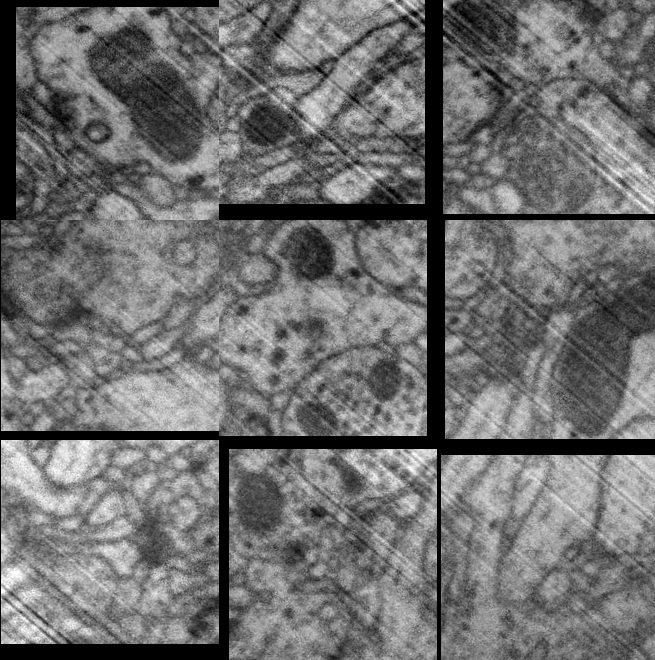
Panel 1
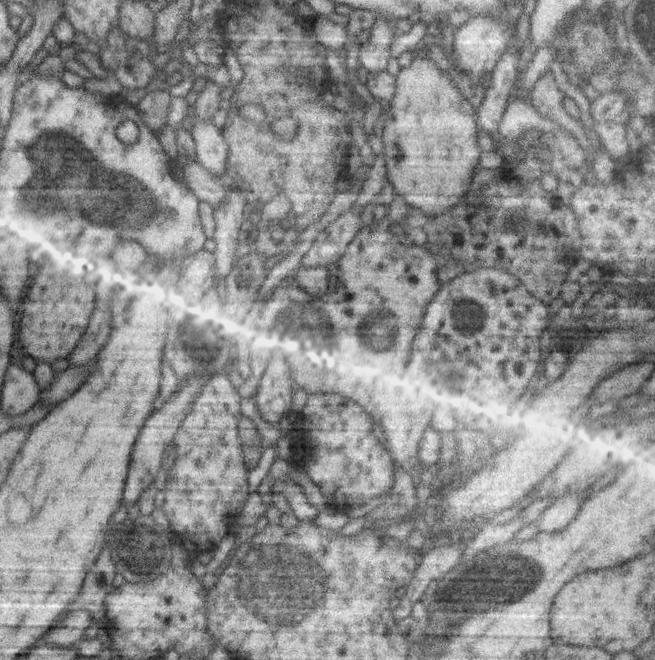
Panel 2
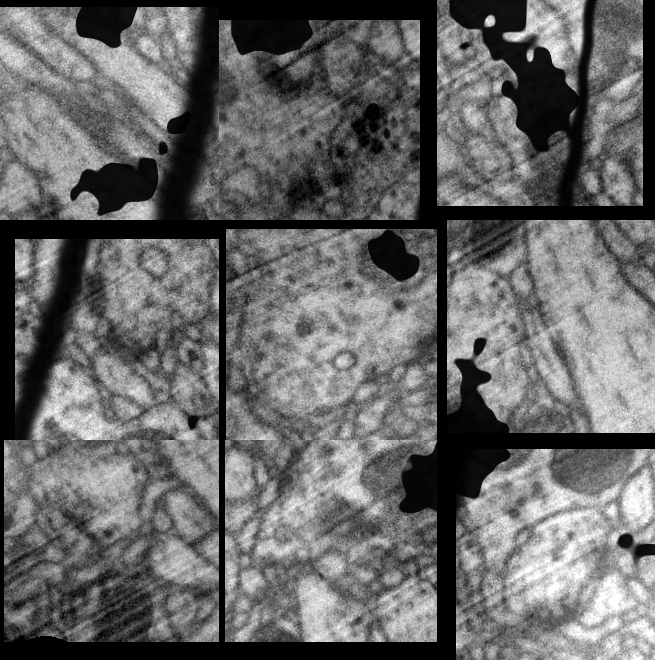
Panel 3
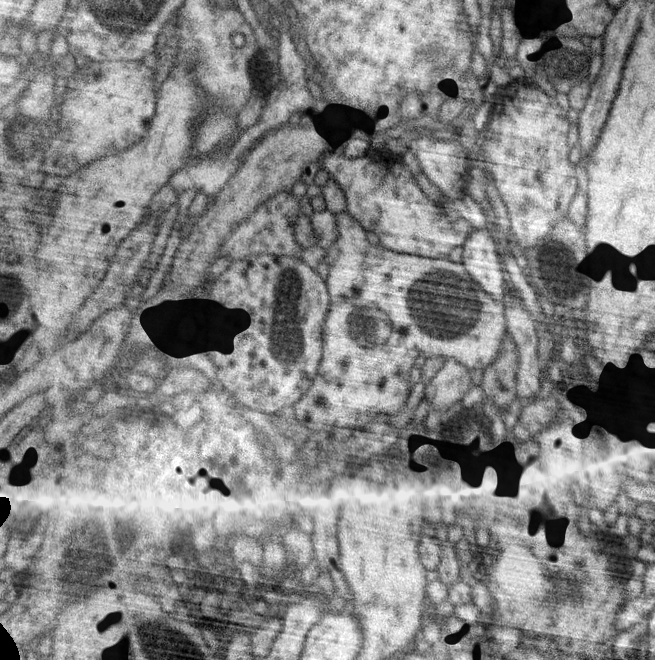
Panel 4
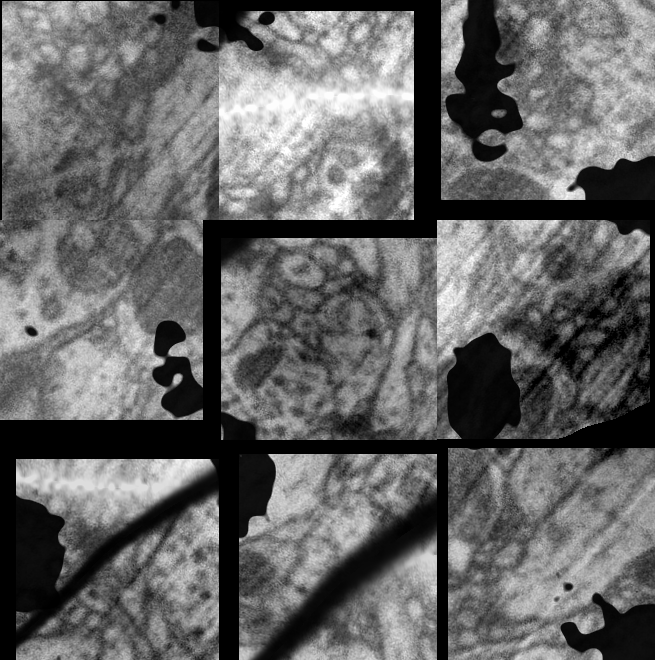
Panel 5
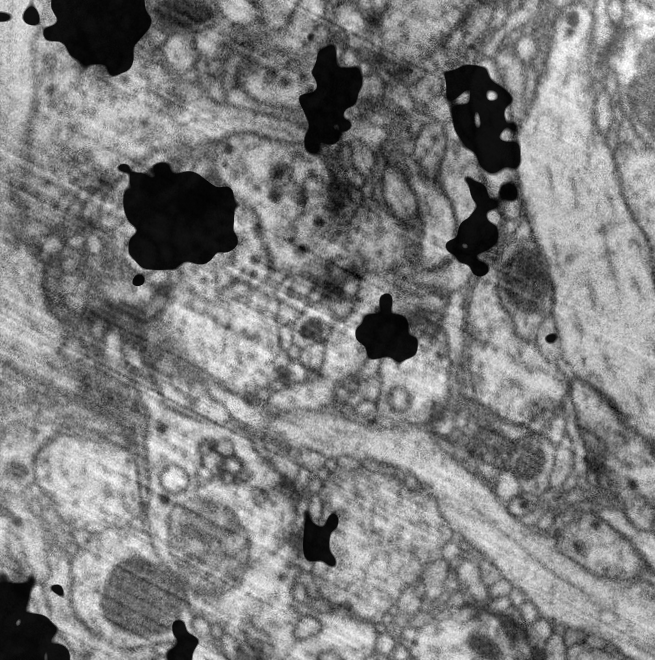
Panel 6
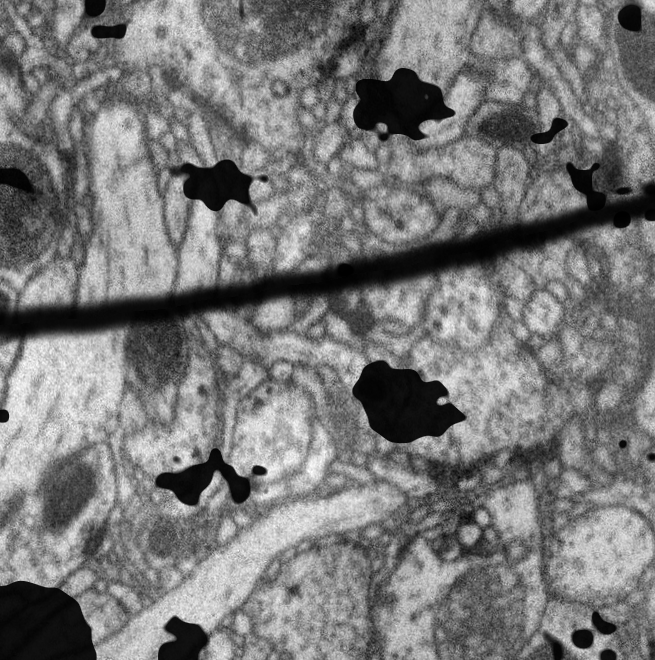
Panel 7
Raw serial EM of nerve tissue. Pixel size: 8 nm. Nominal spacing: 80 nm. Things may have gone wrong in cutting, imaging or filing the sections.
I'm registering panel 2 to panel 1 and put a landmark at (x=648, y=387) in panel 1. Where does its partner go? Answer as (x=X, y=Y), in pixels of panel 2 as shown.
(x=515, y=635)

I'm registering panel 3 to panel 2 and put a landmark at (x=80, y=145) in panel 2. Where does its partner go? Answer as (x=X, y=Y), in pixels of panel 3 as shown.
(x=372, y=466)

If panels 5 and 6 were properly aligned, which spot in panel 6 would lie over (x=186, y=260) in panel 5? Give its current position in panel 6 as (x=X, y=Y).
(x=165, y=623)

